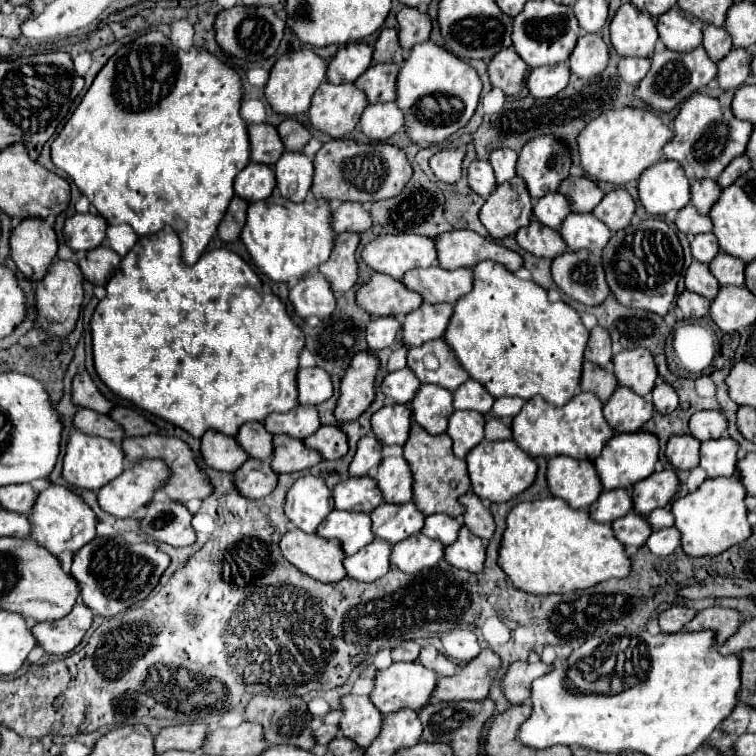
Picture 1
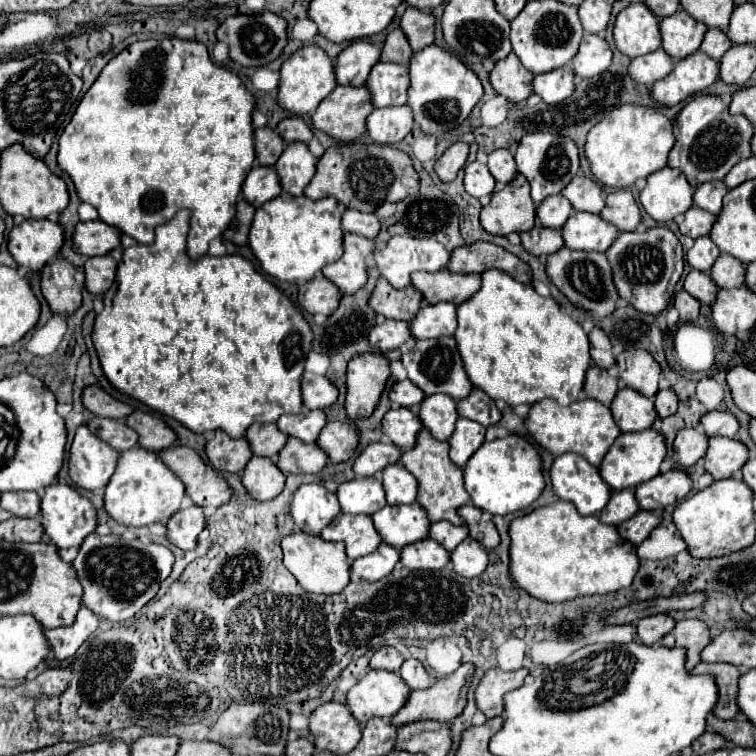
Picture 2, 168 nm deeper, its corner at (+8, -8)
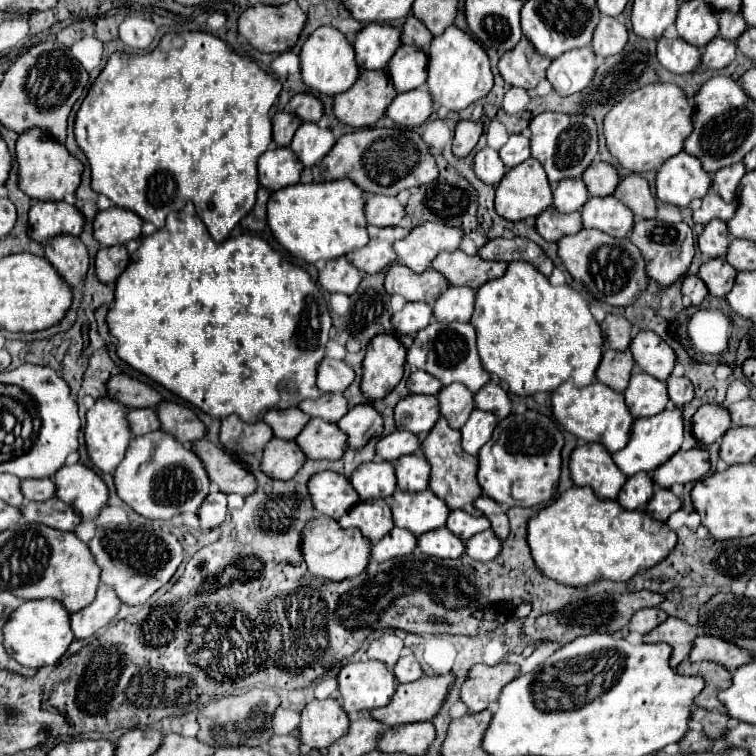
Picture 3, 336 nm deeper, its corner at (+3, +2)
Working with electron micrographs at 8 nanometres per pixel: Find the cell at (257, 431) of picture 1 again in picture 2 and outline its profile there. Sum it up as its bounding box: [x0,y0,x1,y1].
[245,423,287,457]

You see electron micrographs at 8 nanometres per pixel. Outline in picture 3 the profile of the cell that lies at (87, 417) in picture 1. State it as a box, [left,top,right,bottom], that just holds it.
[128,407,160,437]

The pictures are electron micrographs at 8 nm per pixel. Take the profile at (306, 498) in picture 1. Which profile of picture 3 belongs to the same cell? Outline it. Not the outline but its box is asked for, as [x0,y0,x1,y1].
[308,471,360,519]

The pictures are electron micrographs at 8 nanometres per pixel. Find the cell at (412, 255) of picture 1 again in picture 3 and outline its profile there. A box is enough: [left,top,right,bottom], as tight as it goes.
[394,223,464,273]

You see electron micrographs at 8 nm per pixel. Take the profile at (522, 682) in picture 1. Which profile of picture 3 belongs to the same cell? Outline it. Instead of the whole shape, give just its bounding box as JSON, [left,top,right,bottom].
[460,663,518,713]

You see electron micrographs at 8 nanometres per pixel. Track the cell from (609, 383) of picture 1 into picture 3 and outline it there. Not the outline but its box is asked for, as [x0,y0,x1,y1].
[596,349,634,393]

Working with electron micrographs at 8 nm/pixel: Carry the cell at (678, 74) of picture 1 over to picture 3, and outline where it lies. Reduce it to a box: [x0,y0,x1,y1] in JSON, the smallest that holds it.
[700,37,736,69]

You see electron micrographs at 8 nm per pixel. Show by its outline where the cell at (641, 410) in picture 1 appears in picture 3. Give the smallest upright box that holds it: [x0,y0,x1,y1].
[624,373,668,419]

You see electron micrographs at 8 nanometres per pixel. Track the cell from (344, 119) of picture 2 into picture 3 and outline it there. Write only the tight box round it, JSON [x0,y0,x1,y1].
[334,69,396,127]

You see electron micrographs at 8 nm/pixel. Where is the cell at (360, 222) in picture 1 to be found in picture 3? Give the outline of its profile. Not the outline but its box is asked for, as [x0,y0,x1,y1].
[366,195,406,227]

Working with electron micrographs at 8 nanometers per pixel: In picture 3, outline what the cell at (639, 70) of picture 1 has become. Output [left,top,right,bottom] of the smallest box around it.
[658,39,702,73]

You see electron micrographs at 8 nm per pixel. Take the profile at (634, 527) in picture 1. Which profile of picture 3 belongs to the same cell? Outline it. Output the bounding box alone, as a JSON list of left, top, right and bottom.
[646,487,682,521]

